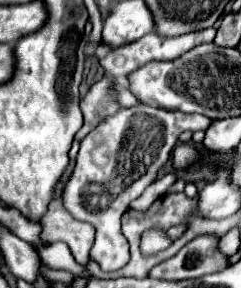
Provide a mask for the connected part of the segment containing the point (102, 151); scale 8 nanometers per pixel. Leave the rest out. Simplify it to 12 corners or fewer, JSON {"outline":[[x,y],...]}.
{"outline":[[136,105],[80,141],[62,199],[90,259],[130,259],[120,215],[206,115]]}

